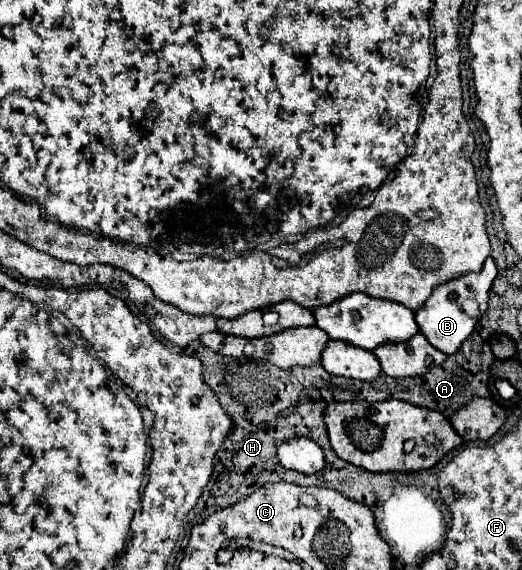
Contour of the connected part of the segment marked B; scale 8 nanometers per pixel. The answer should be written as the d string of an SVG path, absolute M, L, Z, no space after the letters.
M487 258L485 264L483 264L483 270L477 272L477 274L465 274L457 280L449 280L445 284L439 284L433 294L429 296L429 300L425 302L425 306L421 310L415 312L415 320L419 324L419 330L421 334L435 346L439 348L441 352L445 354L455 354L461 344L471 336L473 328L477 326L477 318L471 318L463 312L463 302L467 298L475 298L479 302L479 310L481 314L487 310L487 302L489 302L489 290L491 290L491 284L497 276L497 266L493 262L493 258Z

